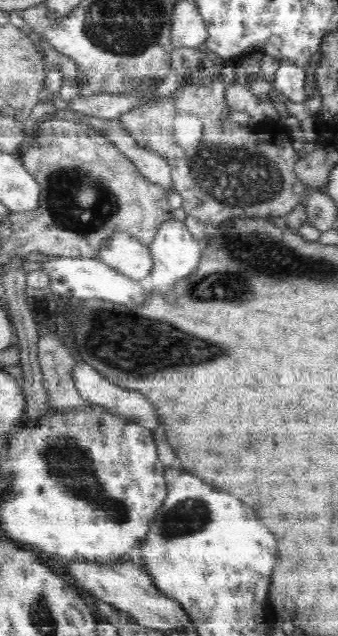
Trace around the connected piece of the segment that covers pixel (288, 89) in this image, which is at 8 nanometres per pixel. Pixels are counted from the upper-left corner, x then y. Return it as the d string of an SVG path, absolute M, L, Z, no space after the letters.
M281 61L275 73L275 79L272 84L273 90L279 92L279 97L291 102L303 102L305 98L305 69L297 66L295 63Z

